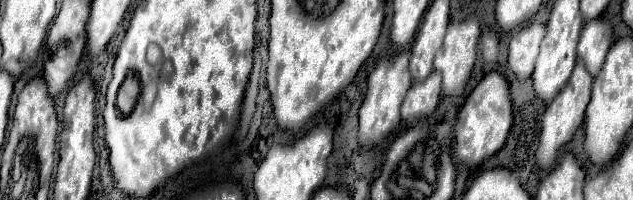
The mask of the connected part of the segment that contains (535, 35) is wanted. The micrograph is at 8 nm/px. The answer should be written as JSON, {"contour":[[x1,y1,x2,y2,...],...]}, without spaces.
{"contour":[[541,23,523,25,511,37,507,63,519,81,527,81,531,77,543,37,545,37,545,25,541,25]]}

